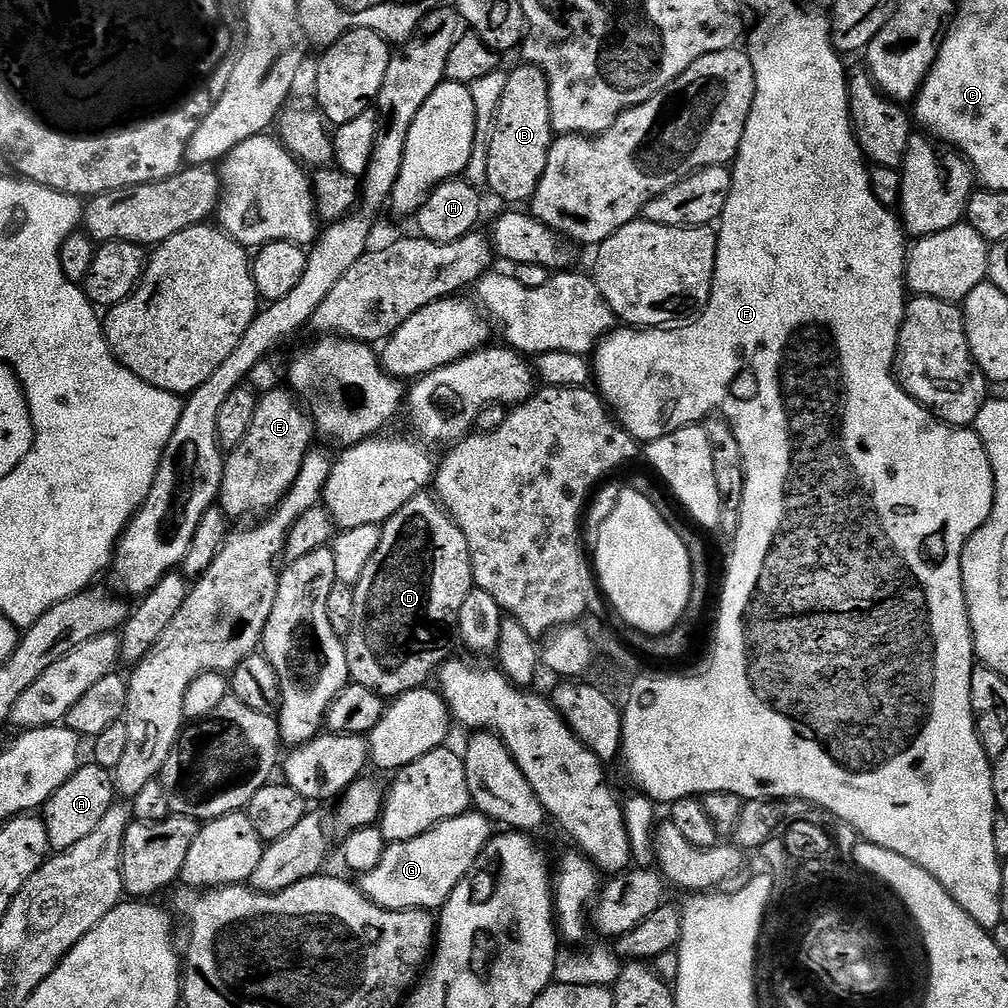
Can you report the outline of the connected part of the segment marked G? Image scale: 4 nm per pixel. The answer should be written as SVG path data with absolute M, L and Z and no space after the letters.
M469 810L463 816L450 818L434 826L418 838L410 838L410 842L388 844L382 854L382 862L378 862L374 870L365 872L359 877L358 887L372 903L391 912L405 912L411 908L439 910L443 908L453 890L475 869L477 858L484 852L484 847L492 841L493 835L493 821L478 811Z

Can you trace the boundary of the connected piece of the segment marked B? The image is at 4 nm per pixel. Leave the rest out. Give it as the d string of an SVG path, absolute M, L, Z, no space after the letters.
M532 64L521 65L508 72L506 91L502 93L502 102L498 102L492 127L486 170L482 173L483 179L488 179L489 190L508 206L531 201L538 182L542 182L542 174L546 174L546 158L550 158L554 143L548 79Z

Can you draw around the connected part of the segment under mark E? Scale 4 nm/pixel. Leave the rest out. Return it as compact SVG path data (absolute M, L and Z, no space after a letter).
M291 391L266 392L257 399L254 422L250 422L246 438L227 453L224 462L218 504L229 521L244 520L247 516L263 518L275 512L302 470L304 459L313 447L312 436L312 417Z

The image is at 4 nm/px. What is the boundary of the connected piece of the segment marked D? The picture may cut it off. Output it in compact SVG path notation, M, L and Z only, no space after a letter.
M435 495L415 496L413 500L406 502L406 506L402 506L402 510L398 510L389 520L385 520L382 527L384 530L382 542L378 546L378 550L374 550L374 558L370 558L366 570L362 570L362 578L354 586L354 626L350 626L350 634L346 637L344 649L351 683L366 686L366 690L374 690L385 698L395 698L415 688L425 687L429 683L428 679L431 676L433 679L439 673L440 667L453 655L452 640L454 644L454 633L460 622L462 602L466 602L466 598L473 595L474 581L472 578L472 555L470 546L466 542L466 534L462 534L462 530L444 511Z

